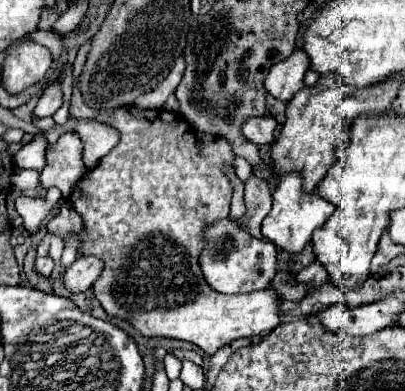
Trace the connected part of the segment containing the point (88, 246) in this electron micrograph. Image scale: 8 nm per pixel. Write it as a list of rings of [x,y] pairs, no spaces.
[[[122,106],[122,108],[114,108],[114,110],[102,110],[98,116],[94,116],[94,120],[116,128],[118,134],[120,134],[120,142],[96,164],[94,178],[90,178],[90,170],[82,174],[82,178],[78,180],[78,186],[70,194],[70,206],[84,220],[84,230],[78,234],[78,238],[80,238],[80,256],[96,256],[104,262],[104,270],[98,276],[98,280],[94,282],[92,290],[94,290],[94,296],[100,302],[100,306],[106,310],[106,314],[130,322],[146,338],[176,338],[176,340],[192,342],[198,348],[202,348],[206,354],[214,354],[218,348],[222,348],[224,344],[230,344],[238,338],[250,338],[250,336],[258,336],[266,330],[274,330],[282,322],[282,312],[280,312],[278,294],[272,288],[266,288],[266,290],[260,290],[260,292],[250,292],[250,294],[234,294],[234,296],[220,294],[220,292],[212,290],[206,284],[204,274],[202,274],[200,264],[198,264],[200,246],[204,246],[204,228],[208,228],[212,222],[222,220],[230,214],[230,200],[232,200],[234,186],[232,186],[230,178],[224,174],[226,166],[234,168],[234,158],[236,156],[234,156],[230,144],[224,138],[212,138],[210,142],[198,140],[194,128],[180,114],[164,110],[164,108],[144,110],[144,108],[138,108],[138,106]]]

